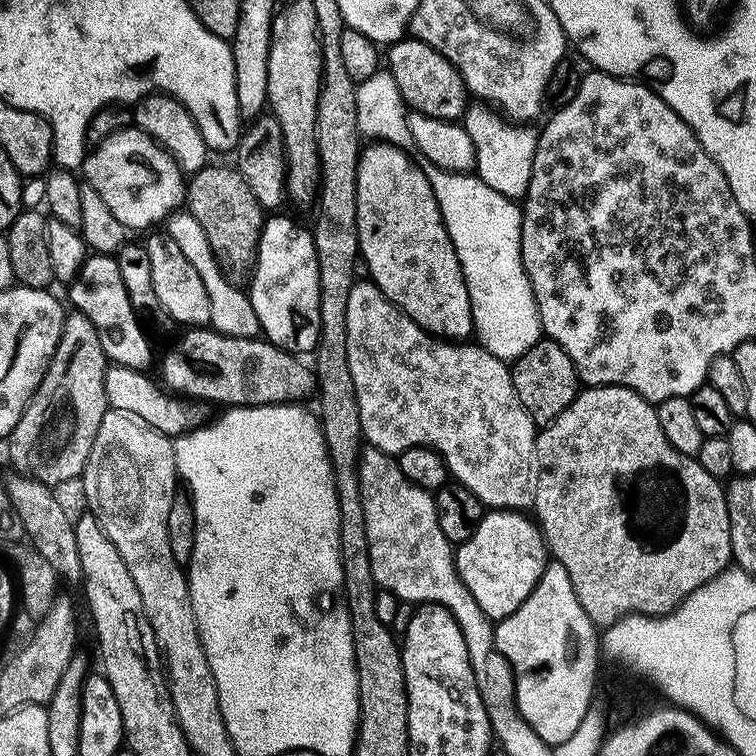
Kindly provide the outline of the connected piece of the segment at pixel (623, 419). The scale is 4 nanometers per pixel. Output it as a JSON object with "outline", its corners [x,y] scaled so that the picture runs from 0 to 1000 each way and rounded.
{"outline":[[[774,512],[762,530],[750,540],[730,561],[718,562],[709,579],[709,604],[714,618],[712,653],[706,673],[708,687],[720,705],[720,717],[725,721],[729,739],[737,746],[749,749],[754,770],[759,770],[759,786],[770,796],[770,807],[780,812],[790,832],[811,831],[829,815],[884,815],[899,800],[906,799],[929,775],[970,750],[968,708],[966,706],[966,675],[963,652],[959,642],[951,640],[925,612],[925,607],[897,601],[892,590],[876,574],[876,562],[870,558],[866,538],[851,529],[843,519],[832,513],[779,513]]]}

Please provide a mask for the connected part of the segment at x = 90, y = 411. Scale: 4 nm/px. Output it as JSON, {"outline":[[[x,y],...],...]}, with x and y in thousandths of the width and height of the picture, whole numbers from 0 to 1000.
{"outline":[[[104,415],[91,417],[85,425],[82,452],[77,452],[77,463],[45,526],[29,548],[29,558],[24,558],[8,583],[11,603],[28,631],[48,635],[70,648],[78,647],[78,640],[104,636],[110,631],[114,611],[119,611],[119,595],[124,595],[124,579],[130,579],[130,567],[135,565],[135,553],[140,553],[146,542],[140,526],[140,495],[144,485],[146,479],[135,463],[135,452],[130,452],[130,437],[124,437],[119,421]]]}

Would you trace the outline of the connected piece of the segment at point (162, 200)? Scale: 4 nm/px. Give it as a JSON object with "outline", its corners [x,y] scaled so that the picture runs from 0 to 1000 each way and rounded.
{"outline":[[[171,167],[163,175],[140,183],[140,188],[135,188],[132,196],[118,200],[111,213],[108,233],[115,247],[130,251],[131,259],[140,266],[140,272],[146,272],[146,279],[156,287],[156,294],[161,294],[161,299],[167,299],[176,308],[194,308],[201,304],[194,302],[225,290],[246,270],[245,229],[239,228],[237,220],[228,213],[228,208],[205,185],[198,184],[179,167]]]}

